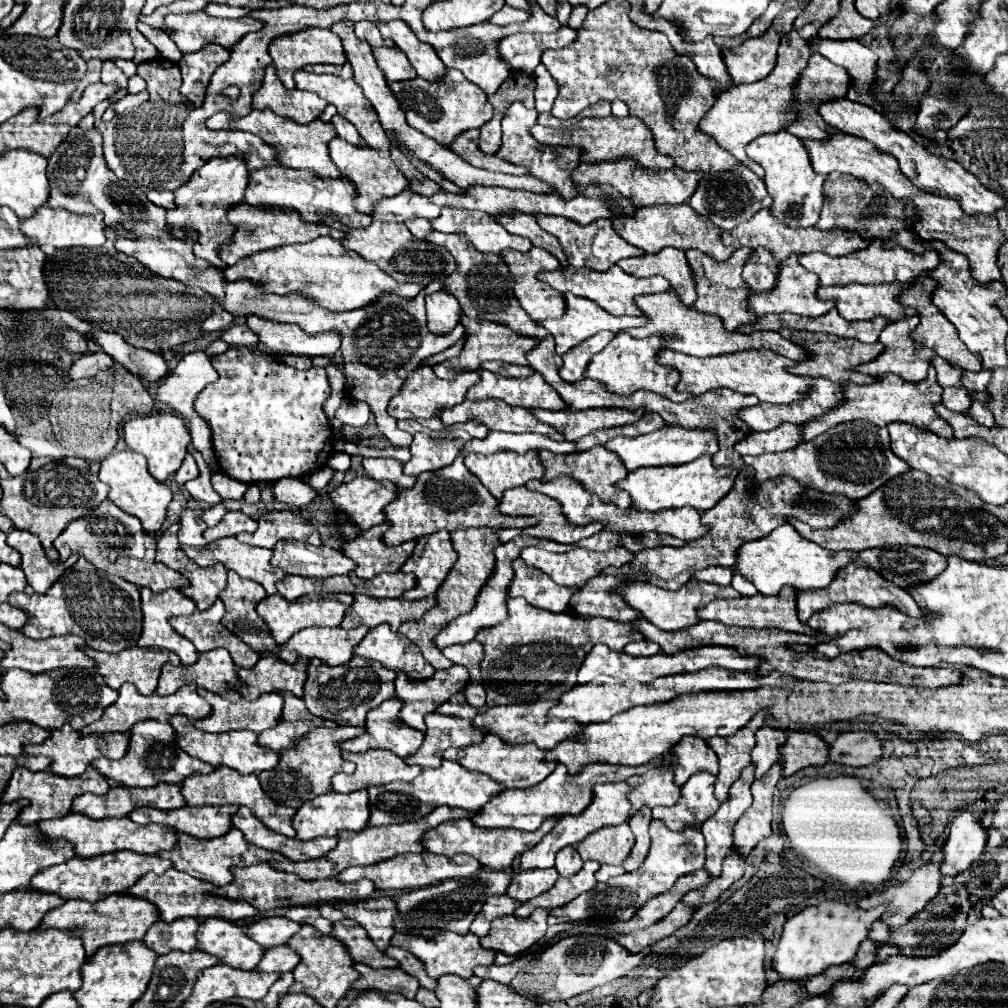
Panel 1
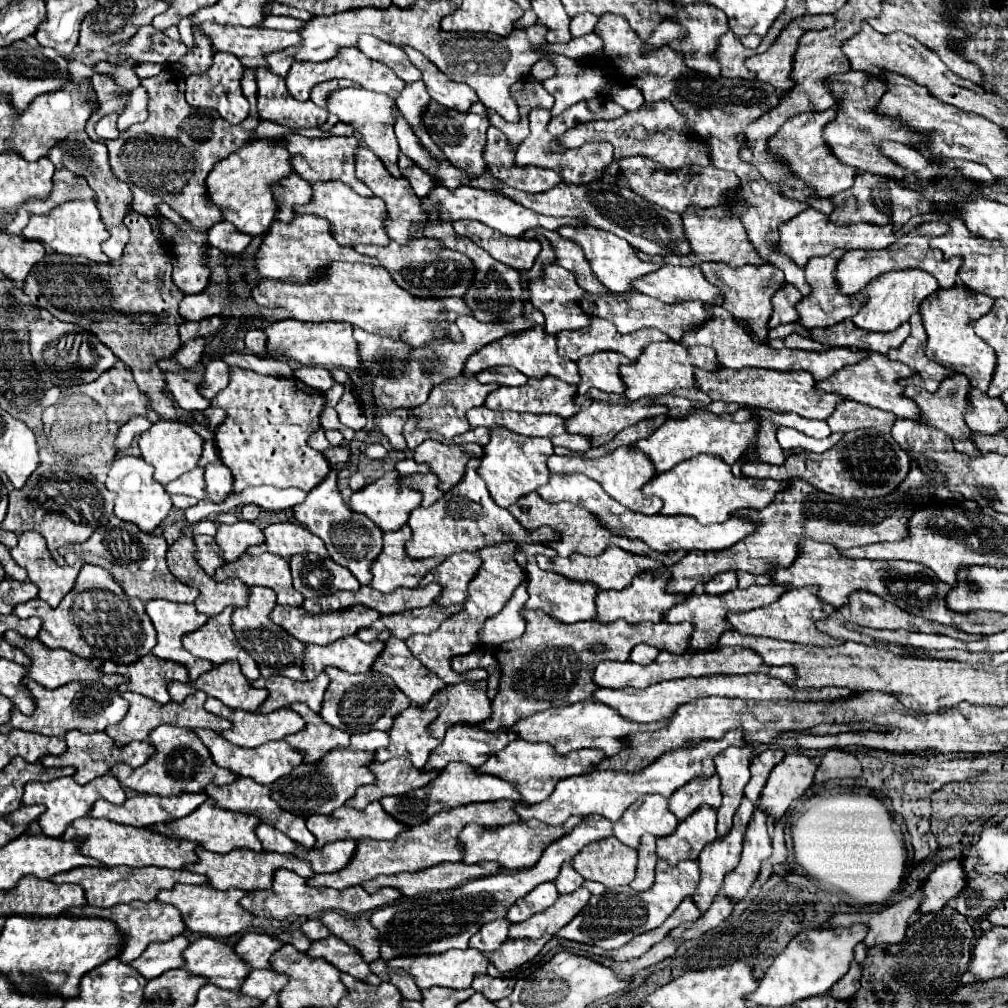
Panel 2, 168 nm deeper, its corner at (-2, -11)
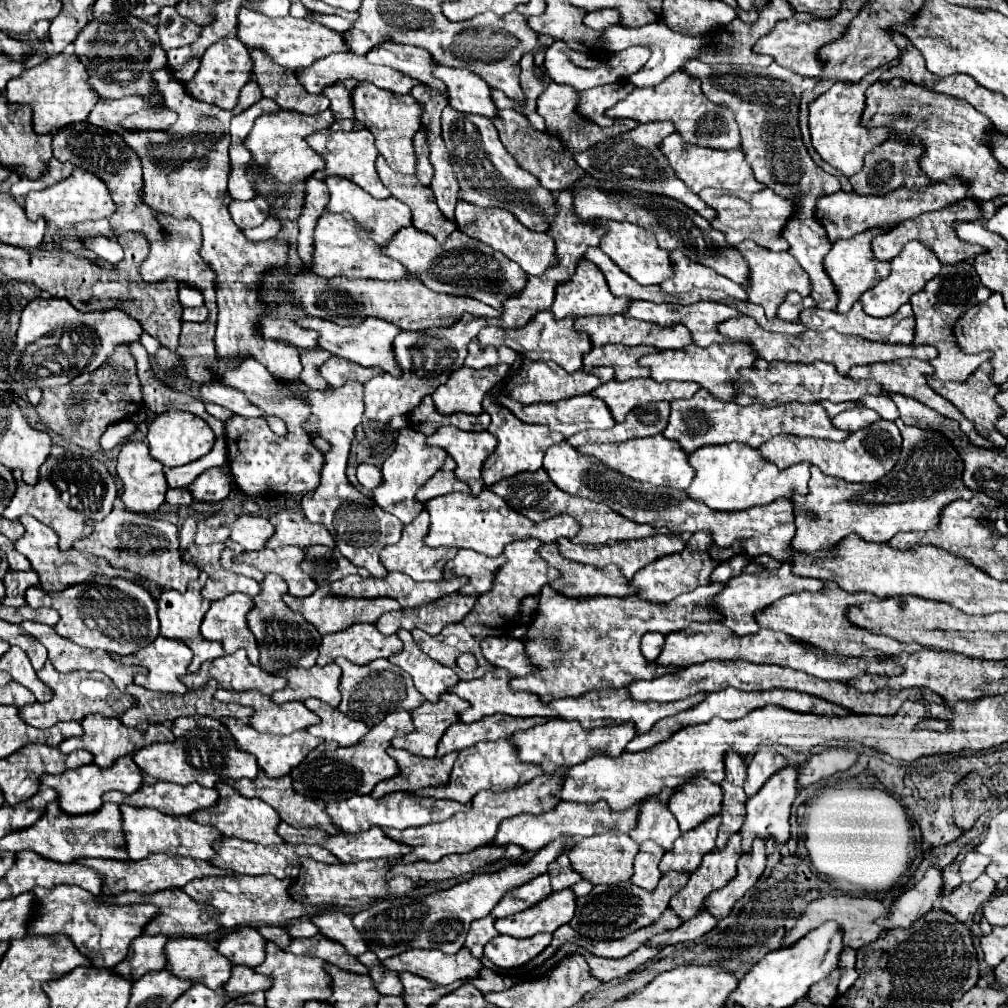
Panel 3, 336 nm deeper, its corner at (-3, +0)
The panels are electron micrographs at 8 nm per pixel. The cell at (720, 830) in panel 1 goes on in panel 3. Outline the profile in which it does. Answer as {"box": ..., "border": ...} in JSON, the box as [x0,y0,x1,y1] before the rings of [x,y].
{"box":[670,833,742,921],"border":[[[732,833],[724,849],[710,851],[702,857],[700,867],[690,873],[686,887],[670,899],[670,907],[678,913],[678,917],[682,917],[682,921],[694,917],[704,905],[704,899],[712,891],[724,887],[736,875],[736,863],[740,855],[742,835]]]}

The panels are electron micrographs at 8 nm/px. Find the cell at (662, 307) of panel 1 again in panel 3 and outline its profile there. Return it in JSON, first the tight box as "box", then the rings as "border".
{"box":[718,317,936,375],"border":[[[732,317],[726,319],[718,325],[718,331],[724,337],[730,339],[738,339],[738,341],[746,341],[750,345],[750,349],[766,359],[766,361],[788,361],[788,363],[814,363],[814,361],[826,361],[832,363],[836,367],[838,373],[846,375],[850,367],[854,365],[868,365],[868,363],[876,363],[876,361],[896,361],[896,359],[908,359],[908,357],[916,357],[922,361],[930,361],[936,357],[936,349],[934,347],[914,347],[914,345],[886,345],[886,343],[876,343],[876,341],[868,341],[862,339],[860,335],[842,335],[834,329],[828,329],[824,333],[818,331],[810,331],[806,329],[800,335],[782,335],[782,333],[770,333],[764,331],[752,317]]]}

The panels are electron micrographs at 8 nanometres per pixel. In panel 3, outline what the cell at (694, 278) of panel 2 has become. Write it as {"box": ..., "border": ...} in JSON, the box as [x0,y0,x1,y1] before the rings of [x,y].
{"box":[660,251,746,301],"border":[[[670,251],[670,259],[674,263],[674,275],[664,283],[660,283],[660,287],[666,293],[686,293],[698,287],[710,287],[710,289],[722,289],[726,295],[738,301],[746,301],[746,291],[738,283],[714,273],[712,269],[700,263],[690,261],[686,255],[678,251]]]}

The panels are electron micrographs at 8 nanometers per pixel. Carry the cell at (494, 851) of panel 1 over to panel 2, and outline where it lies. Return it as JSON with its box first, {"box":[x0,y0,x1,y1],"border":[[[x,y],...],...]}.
{"box":[459,816,585,870],"border":[[[577,816],[577,818],[569,818],[565,824],[559,826],[549,826],[549,824],[541,824],[539,820],[527,820],[527,822],[513,822],[513,824],[501,824],[495,828],[483,828],[477,824],[469,824],[463,828],[459,840],[463,842],[463,862],[467,864],[477,864],[483,860],[493,860],[499,862],[503,868],[507,870],[523,870],[523,868],[531,868],[537,864],[537,860],[541,858],[541,852],[555,840],[559,840],[561,836],[569,834],[577,824],[581,824],[585,818]]]}

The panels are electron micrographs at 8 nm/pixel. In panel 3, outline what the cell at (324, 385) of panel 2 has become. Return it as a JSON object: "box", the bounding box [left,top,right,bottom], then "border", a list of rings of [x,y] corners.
{"box":[320,357,380,387],"border":[[[332,357],[328,359],[326,363],[320,365],[320,375],[328,381],[328,385],[332,387],[340,387],[344,385],[346,381],[354,379],[354,381],[362,381],[366,383],[368,379],[372,379],[374,375],[380,373],[380,369],[366,369],[366,367],[360,367],[360,365],[354,365],[342,357]]]}

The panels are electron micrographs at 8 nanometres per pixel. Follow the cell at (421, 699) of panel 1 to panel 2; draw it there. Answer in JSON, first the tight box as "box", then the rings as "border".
{"box":[425,682,493,738],"border":[[[461,682],[455,686],[447,686],[425,706],[429,710],[441,708],[441,716],[431,724],[431,734],[435,738],[443,738],[445,732],[455,724],[481,724],[491,720],[493,708],[487,696],[487,682]]]}

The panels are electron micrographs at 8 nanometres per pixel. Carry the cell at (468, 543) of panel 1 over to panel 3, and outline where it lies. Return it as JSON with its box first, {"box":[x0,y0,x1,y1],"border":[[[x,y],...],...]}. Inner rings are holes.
{"box":[412,539,558,681],"border":[[[524,539],[524,541],[512,541],[504,547],[504,557],[506,563],[494,573],[494,581],[492,581],[492,589],[488,593],[482,593],[474,605],[474,609],[458,623],[446,625],[446,629],[442,629],[442,633],[438,635],[428,635],[422,629],[412,629],[412,637],[414,641],[420,645],[422,653],[426,653],[428,657],[432,657],[434,661],[450,667],[462,681],[470,681],[470,679],[478,679],[482,677],[488,669],[492,669],[492,665],[482,657],[480,651],[480,643],[484,637],[488,635],[504,635],[508,631],[510,625],[506,625],[508,621],[516,619],[516,609],[518,609],[518,601],[522,601],[522,597],[528,595],[538,595],[542,585],[546,585],[548,581],[552,581],[558,571],[552,569],[550,565],[546,565],[540,557],[536,557],[536,549],[538,549],[538,539]],[[460,653],[474,653],[478,659],[478,669],[474,673],[464,673],[456,667],[456,657]]]}

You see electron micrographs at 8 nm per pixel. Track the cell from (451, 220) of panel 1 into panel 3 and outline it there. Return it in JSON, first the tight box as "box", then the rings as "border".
{"box":[456,201,554,275],"border":[[[458,201],[456,205],[456,225],[466,235],[490,245],[492,249],[504,253],[508,259],[516,261],[526,273],[540,275],[546,265],[554,263],[554,241],[546,233],[536,233],[526,229],[510,211],[506,209],[484,209],[468,201]]]}

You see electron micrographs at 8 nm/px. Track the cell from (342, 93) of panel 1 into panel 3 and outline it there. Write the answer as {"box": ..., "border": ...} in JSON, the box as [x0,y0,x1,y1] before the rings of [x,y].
{"box":[352,83,422,175],"border":[[[358,83],[356,89],[352,91],[352,107],[358,125],[366,127],[372,131],[376,137],[376,149],[380,155],[384,155],[386,163],[390,169],[396,173],[404,175],[414,175],[414,149],[412,149],[412,137],[420,129],[420,115],[422,109],[410,95],[396,95],[386,89],[378,89],[376,85],[370,83]]]}

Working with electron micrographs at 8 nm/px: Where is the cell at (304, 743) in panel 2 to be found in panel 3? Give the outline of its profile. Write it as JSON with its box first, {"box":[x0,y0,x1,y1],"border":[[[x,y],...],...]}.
{"box":[304,697,368,747],"border":[[[308,697],[308,699],[304,701],[304,705],[322,719],[318,725],[308,727],[306,731],[308,731],[310,735],[316,735],[316,737],[324,739],[326,743],[336,741],[336,745],[340,745],[340,747],[350,747],[350,745],[354,745],[362,735],[368,733],[368,727],[366,727],[364,723],[354,721],[354,719],[342,715],[338,709],[332,709],[332,707],[320,703],[320,701],[314,699],[314,697]]]}

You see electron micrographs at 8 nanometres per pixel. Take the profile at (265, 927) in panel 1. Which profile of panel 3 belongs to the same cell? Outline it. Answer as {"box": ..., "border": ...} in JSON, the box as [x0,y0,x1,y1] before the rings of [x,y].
{"box":[218,927,266,967],"border":[[[254,927],[236,929],[222,937],[218,943],[218,951],[234,965],[250,965],[256,967],[266,959],[266,939]]]}

